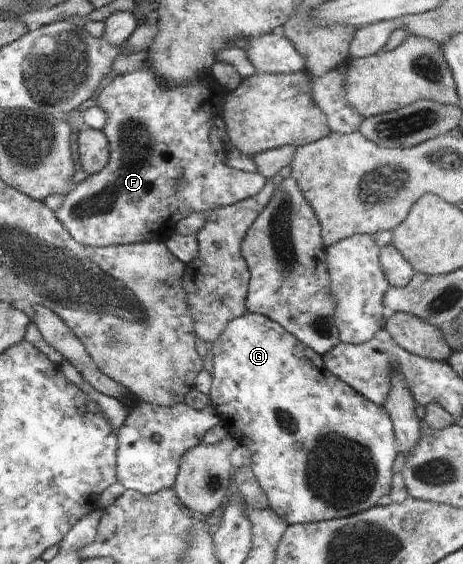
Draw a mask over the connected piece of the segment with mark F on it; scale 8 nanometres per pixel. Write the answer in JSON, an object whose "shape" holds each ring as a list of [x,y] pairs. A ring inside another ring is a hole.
{"shape":[[[144,60],[143,69],[132,73],[121,73],[112,75],[106,84],[99,90],[100,94],[97,99],[97,104],[109,116],[102,132],[106,135],[110,145],[110,158],[108,164],[99,172],[93,175],[88,175],[85,180],[76,185],[71,192],[64,198],[62,205],[55,211],[56,218],[60,224],[70,233],[76,242],[83,245],[93,247],[105,247],[112,245],[129,245],[134,243],[151,243],[158,241],[165,242],[169,236],[174,233],[174,227],[179,220],[186,218],[191,212],[206,211],[209,212],[213,208],[228,206],[234,204],[243,198],[248,198],[257,195],[265,185],[267,178],[264,178],[259,172],[251,173],[249,171],[241,171],[233,167],[227,166],[221,162],[220,158],[215,154],[211,147],[209,137],[210,129],[214,128],[214,119],[221,114],[221,104],[225,99],[228,91],[225,91],[210,74],[203,73],[199,76],[199,80],[191,85],[179,85],[176,89],[169,87],[165,88],[163,83],[160,83],[155,78],[155,73],[151,71],[151,65]],[[176,178],[182,178],[186,184],[182,186],[174,186],[173,182]]]}

